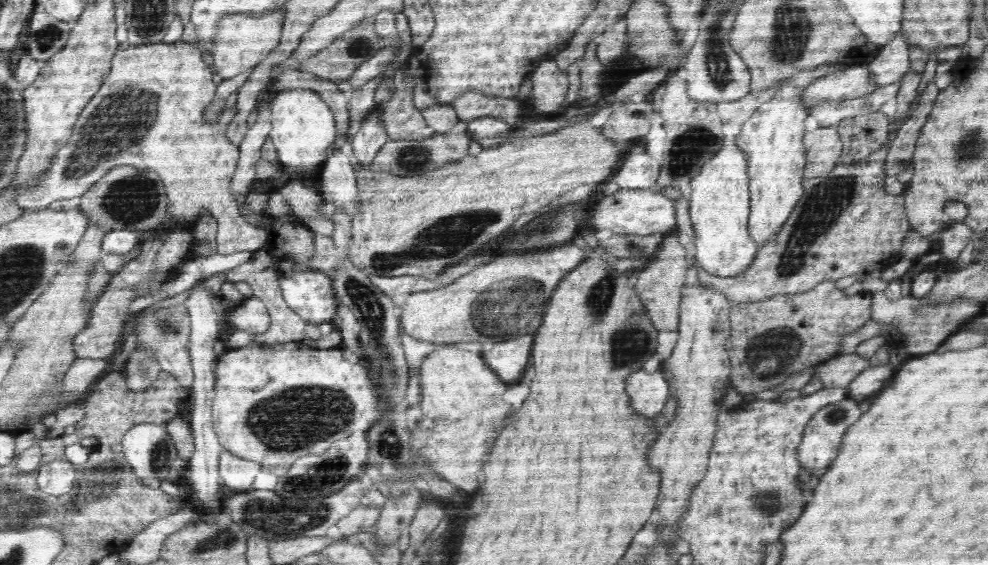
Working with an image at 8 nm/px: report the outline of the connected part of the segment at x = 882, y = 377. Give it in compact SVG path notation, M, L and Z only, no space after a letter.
M890 365L870 366L849 384L847 396L862 402L868 396L874 396L876 392L880 392L890 382L890 378L892 378Z

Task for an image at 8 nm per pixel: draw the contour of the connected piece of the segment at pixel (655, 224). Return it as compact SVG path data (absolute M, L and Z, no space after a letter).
M651 187L644 190L618 189L612 195L604 198L593 206L589 224L598 230L612 230L613 234L650 235L654 233L670 234L668 230L677 228L676 207L672 200L662 193L659 188Z

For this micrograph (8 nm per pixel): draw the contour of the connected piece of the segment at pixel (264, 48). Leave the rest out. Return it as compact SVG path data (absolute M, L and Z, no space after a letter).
M286 6L268 10L268 12L260 14L258 18L242 13L226 14L218 22L218 32L212 40L212 43L214 43L212 56L216 74L222 80L234 78L238 74L244 74L244 72L251 72L278 46L281 39L285 9Z

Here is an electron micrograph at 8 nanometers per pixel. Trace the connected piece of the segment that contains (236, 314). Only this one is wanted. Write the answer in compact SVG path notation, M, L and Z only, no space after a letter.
M250 297L250 300L244 304L244 306L229 307L228 312L232 311L232 323L234 326L238 326L240 330L246 330L250 334L260 334L268 330L270 316L269 312L262 304L262 299L258 297Z

